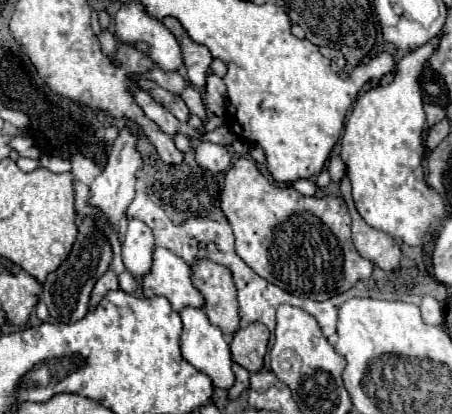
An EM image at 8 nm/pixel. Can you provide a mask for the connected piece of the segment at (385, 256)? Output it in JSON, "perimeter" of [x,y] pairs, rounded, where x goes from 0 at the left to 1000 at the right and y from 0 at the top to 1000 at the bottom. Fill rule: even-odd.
{"perimeter":[[[761,428],[752,437],[752,461],[757,461],[757,476],[779,519],[779,572],[783,572],[783,597],[792,601],[792,611],[850,655],[876,650],[885,635],[885,621],[889,621],[889,606],[885,606],[885,592],[876,587],[876,577],[863,572],[858,563],[836,558],[805,539],[805,529],[792,519],[792,510],[783,500],[770,428]]]}

